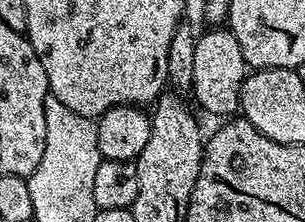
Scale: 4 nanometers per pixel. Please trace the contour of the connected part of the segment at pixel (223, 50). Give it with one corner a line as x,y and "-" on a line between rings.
210,26
205,29
206,33
201,33
196,42
196,55
194,57
192,69
192,89
193,103
203,108
210,116
222,116
218,118
230,118
239,111
242,103
242,83
246,81
248,75
248,66
244,62
244,54
240,54
240,42
226,26

